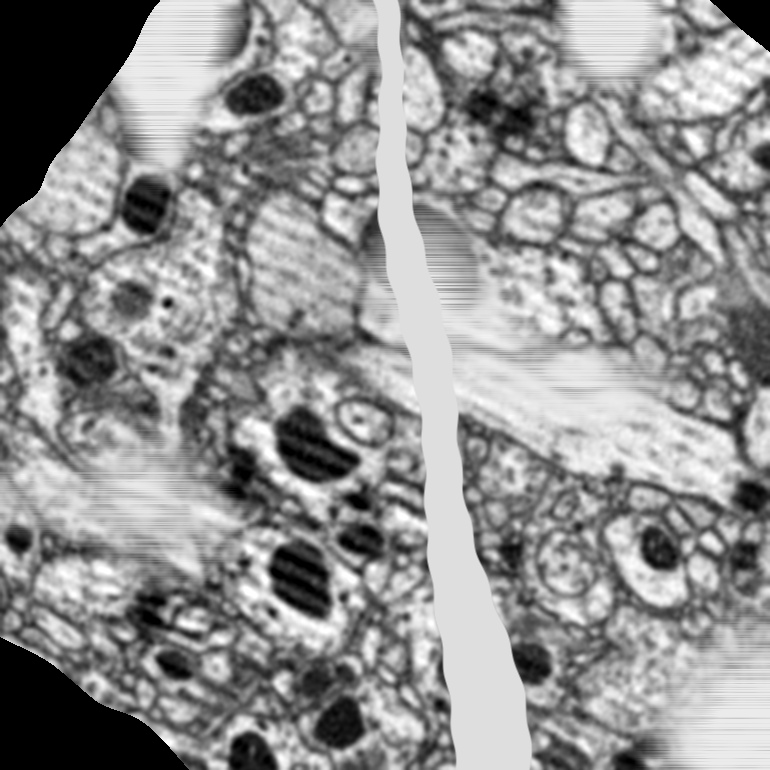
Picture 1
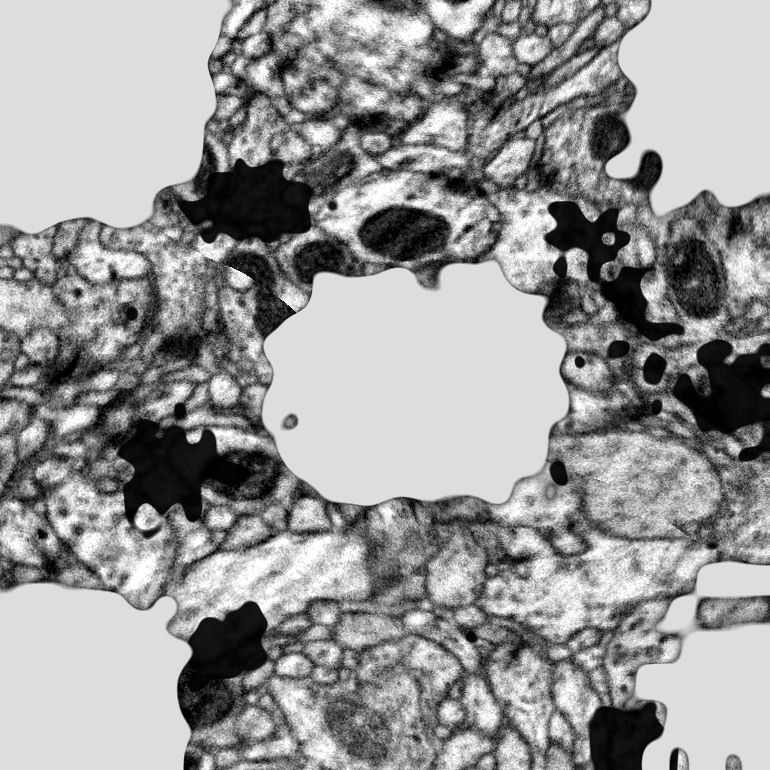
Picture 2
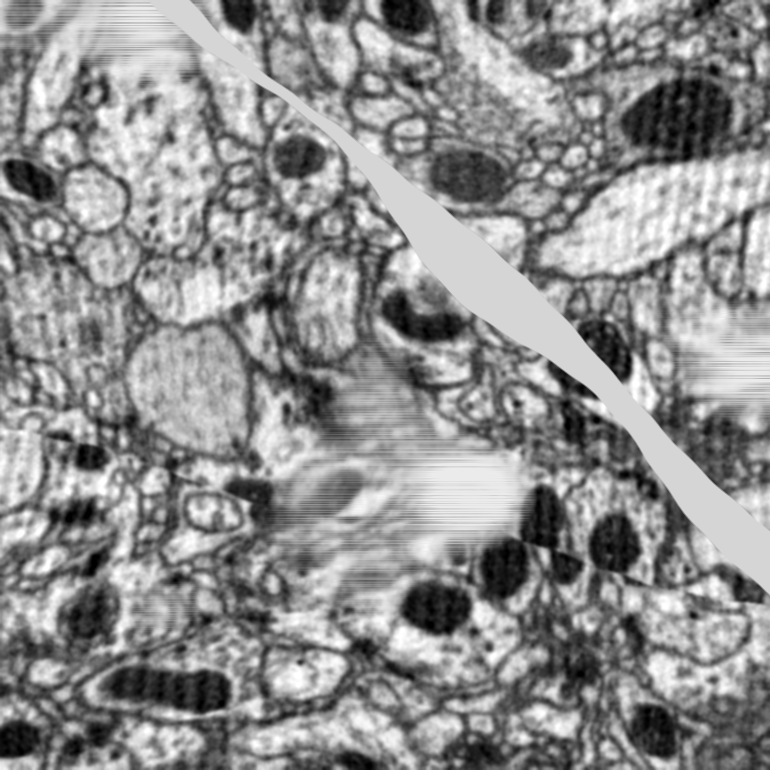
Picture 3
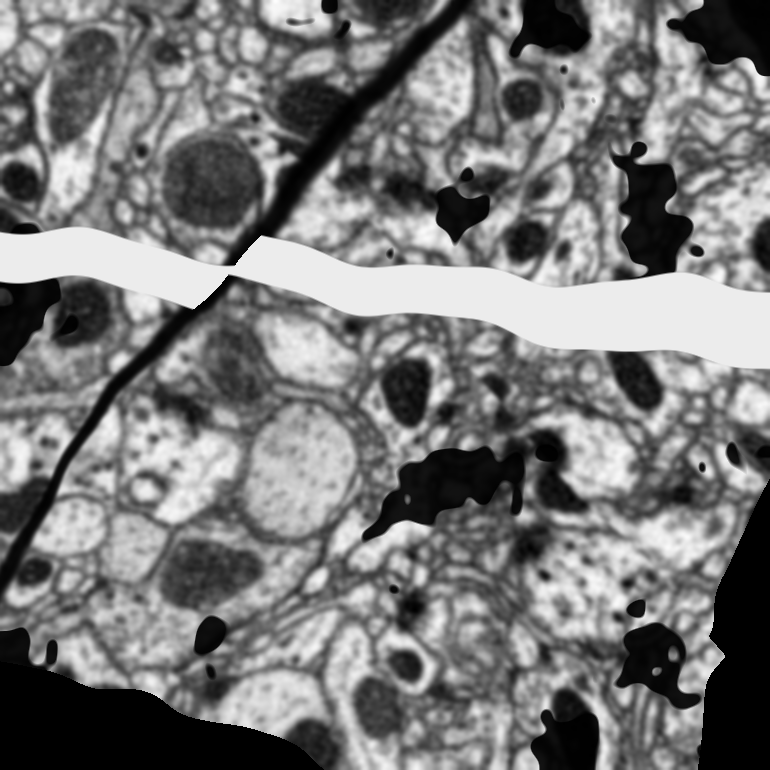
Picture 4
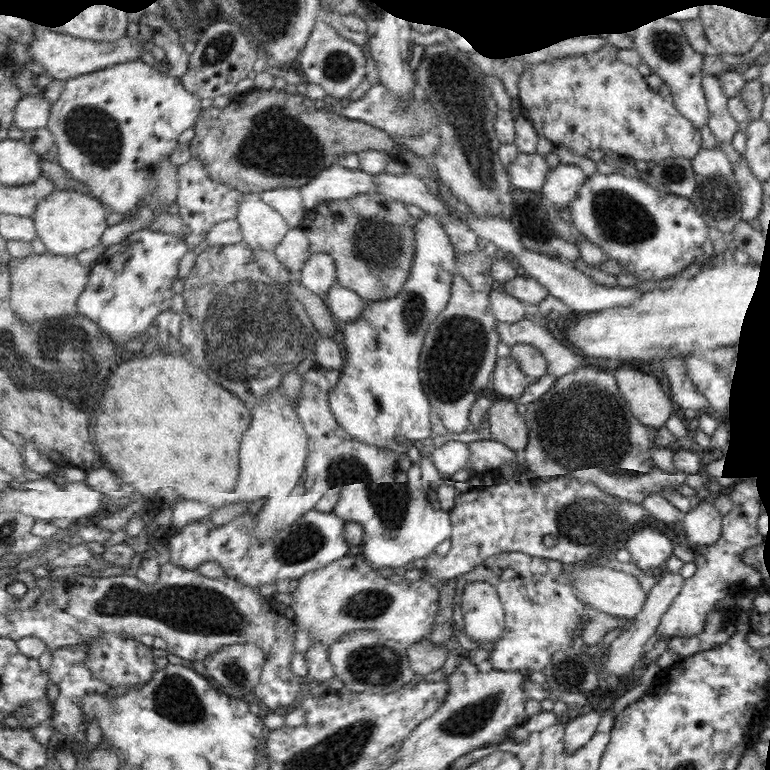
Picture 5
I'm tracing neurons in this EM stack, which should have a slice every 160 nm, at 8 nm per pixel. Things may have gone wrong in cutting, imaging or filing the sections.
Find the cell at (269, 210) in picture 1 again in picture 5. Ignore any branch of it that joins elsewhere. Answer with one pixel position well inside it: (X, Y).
(167, 431)

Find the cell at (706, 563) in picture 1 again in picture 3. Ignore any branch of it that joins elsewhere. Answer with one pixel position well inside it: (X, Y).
(661, 359)

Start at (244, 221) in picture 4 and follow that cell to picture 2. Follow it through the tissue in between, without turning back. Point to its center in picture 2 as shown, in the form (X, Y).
(431, 666)

